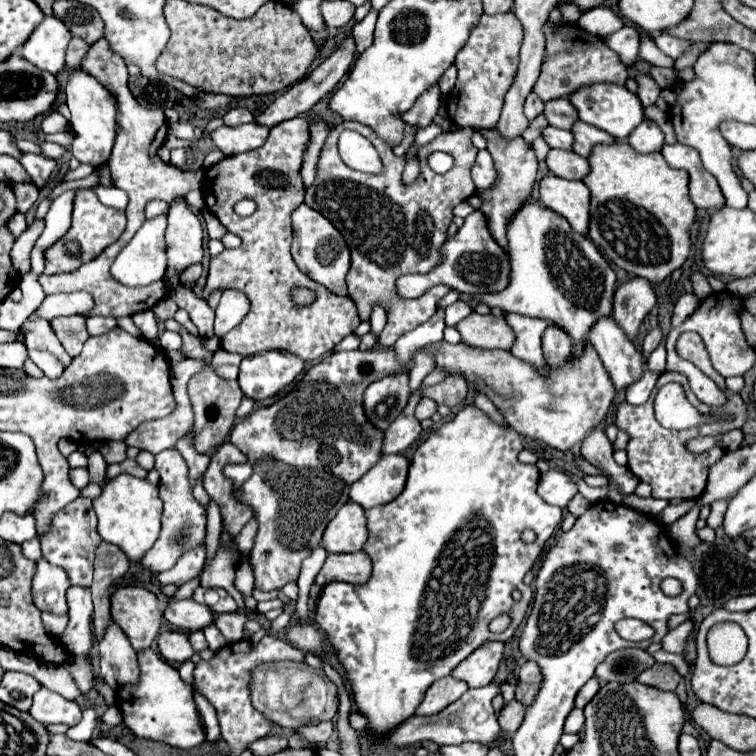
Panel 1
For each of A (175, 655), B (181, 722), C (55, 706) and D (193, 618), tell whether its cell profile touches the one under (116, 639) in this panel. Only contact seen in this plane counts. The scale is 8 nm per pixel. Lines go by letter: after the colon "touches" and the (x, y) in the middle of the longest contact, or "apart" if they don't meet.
A: apart
B: touches (139, 675)
C: apart
D: apart

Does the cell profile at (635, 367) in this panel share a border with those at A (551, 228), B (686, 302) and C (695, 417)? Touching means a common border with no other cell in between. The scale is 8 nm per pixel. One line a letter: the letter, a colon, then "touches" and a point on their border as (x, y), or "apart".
A: touches (593, 325)
B: apart
C: apart

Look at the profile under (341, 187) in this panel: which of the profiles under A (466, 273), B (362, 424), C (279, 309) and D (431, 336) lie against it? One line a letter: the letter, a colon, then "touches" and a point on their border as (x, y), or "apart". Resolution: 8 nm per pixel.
A: touches (422, 272)
B: touches (384, 347)
C: touches (356, 307)
D: touches (414, 329)

